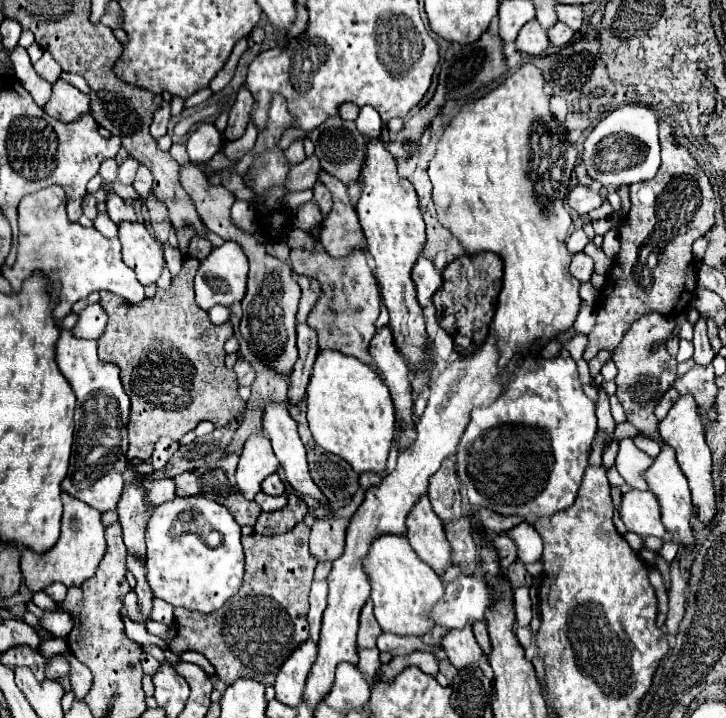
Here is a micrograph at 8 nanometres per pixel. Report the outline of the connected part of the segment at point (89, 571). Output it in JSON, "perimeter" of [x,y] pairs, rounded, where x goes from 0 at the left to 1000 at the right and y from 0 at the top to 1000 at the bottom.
{"perimeter":[[[85,687],[88,701],[88,717],[85,717],[85,734],[83,734],[83,751],[80,756],[61,773],[50,773],[39,765],[30,767],[28,792],[33,801],[33,812],[44,826],[61,823],[69,812],[85,812],[91,818],[107,818],[118,806],[124,806],[132,798],[132,787],[138,784],[138,776],[146,762],[143,751],[143,731],[138,726],[138,714],[113,698],[94,692],[94,687]]]}

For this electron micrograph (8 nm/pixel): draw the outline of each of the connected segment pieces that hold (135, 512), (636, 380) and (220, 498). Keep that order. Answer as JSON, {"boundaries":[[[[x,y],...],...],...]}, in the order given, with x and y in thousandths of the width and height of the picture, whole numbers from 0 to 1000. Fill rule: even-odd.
{"boundaries":[[[[174,673],[165,703],[163,703],[165,728],[171,737],[171,756],[190,776],[201,776],[198,737],[201,737],[201,723],[207,723],[212,712],[212,709],[204,712],[196,695],[198,695],[198,681],[187,678],[185,673]]],[[[895,436],[893,442],[884,442],[882,447],[876,447],[876,453],[871,453],[871,458],[854,475],[851,486],[843,492],[843,503],[851,511],[848,553],[860,567],[862,584],[882,600],[887,600],[887,606],[909,617],[912,611],[906,609],[906,584],[901,581],[901,564],[926,539],[926,531],[931,528],[931,500],[923,497],[915,483],[926,458],[928,442],[920,444],[909,442],[906,436]]],[[[320,631],[320,634],[311,634],[306,639],[300,639],[300,645],[295,650],[273,650],[273,653],[264,653],[264,656],[256,656],[245,664],[240,664],[240,675],[242,675],[242,689],[245,692],[262,692],[262,689],[275,689],[275,692],[284,692],[289,698],[298,698],[303,703],[309,703],[320,720],[325,723],[328,731],[350,731],[355,717],[361,714],[358,703],[350,701],[350,698],[342,698],[333,692],[333,687],[328,684],[328,675],[325,675],[325,667],[322,667],[322,656],[325,656],[325,648],[328,648],[328,634]]]]}

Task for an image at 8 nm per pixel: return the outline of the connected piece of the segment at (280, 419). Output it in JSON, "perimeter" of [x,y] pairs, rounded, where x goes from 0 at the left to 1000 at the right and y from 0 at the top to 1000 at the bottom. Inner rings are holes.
{"perimeter":[[[372,561],[366,567],[364,606],[369,606],[375,625],[391,653],[394,670],[402,675],[402,681],[452,703],[452,695],[446,695],[446,687],[441,687],[441,681],[424,659],[421,625],[413,614],[408,586],[402,586],[394,564]]]}

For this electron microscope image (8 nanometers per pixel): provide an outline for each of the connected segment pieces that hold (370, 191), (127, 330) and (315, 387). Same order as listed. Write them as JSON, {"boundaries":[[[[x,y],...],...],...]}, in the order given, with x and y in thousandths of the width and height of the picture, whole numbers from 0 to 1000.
{"boundaries":[[[[510,194],[507,219],[499,235],[499,272],[493,277],[493,305],[504,327],[507,352],[515,361],[515,383],[523,400],[523,416],[537,436],[537,458],[551,494],[559,500],[565,517],[592,517],[598,511],[598,494],[592,469],[587,464],[587,444],[573,416],[573,400],[567,391],[567,372],[587,338],[584,308],[576,288],[576,274],[562,255],[545,241],[545,224],[534,213],[523,194]]],[[[253,355],[253,361],[256,361],[256,364],[251,364],[248,380],[245,380],[242,386],[237,386],[237,397],[231,400],[231,405],[229,405],[229,403],[215,403],[215,411],[212,411],[212,414],[201,414],[201,416],[198,416],[196,422],[190,422],[190,425],[182,425],[182,422],[171,419],[168,414],[157,411],[157,408],[138,405],[138,425],[140,425],[143,433],[149,436],[149,455],[146,455],[143,467],[135,472],[135,497],[138,497],[140,503],[152,503],[152,506],[157,506],[157,508],[165,511],[165,528],[168,528],[171,545],[174,545],[174,550],[179,553],[179,561],[182,561],[182,564],[179,564],[179,584],[176,584],[176,617],[179,617],[179,620],[176,620],[176,631],[174,631],[176,639],[198,639],[198,642],[207,639],[209,625],[212,625],[212,617],[215,617],[223,606],[231,606],[231,609],[248,614],[259,600],[264,600],[264,597],[267,597],[275,586],[281,586],[281,584],[292,586],[295,595],[309,595],[309,592],[314,592],[317,586],[322,586],[325,578],[333,575],[336,567],[339,567],[339,558],[333,558],[331,550],[328,550],[328,533],[325,533],[322,517],[314,517],[311,508],[309,508],[309,497],[311,497],[311,492],[309,492],[309,478],[311,478],[311,472],[320,469],[320,453],[317,453],[317,450],[295,453],[295,450],[289,447],[287,436],[278,433],[278,430],[270,425],[270,419],[267,419],[267,383],[270,383],[270,377],[273,377],[275,364],[273,364],[270,358],[262,358],[262,355]]],[[[446,486],[435,497],[421,558],[427,600],[444,625],[479,642],[493,662],[532,653],[545,584],[534,536],[515,514],[490,497]]]]}

